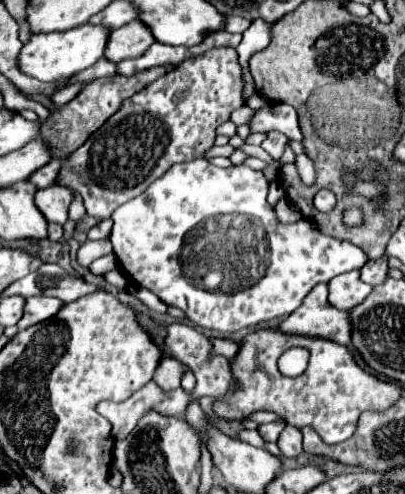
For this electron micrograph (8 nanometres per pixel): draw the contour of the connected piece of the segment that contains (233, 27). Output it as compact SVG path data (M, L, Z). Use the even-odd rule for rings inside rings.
M231 16L231 18L227 20L225 30L227 30L227 32L245 32L249 26L251 26L251 20L241 18L241 16Z

